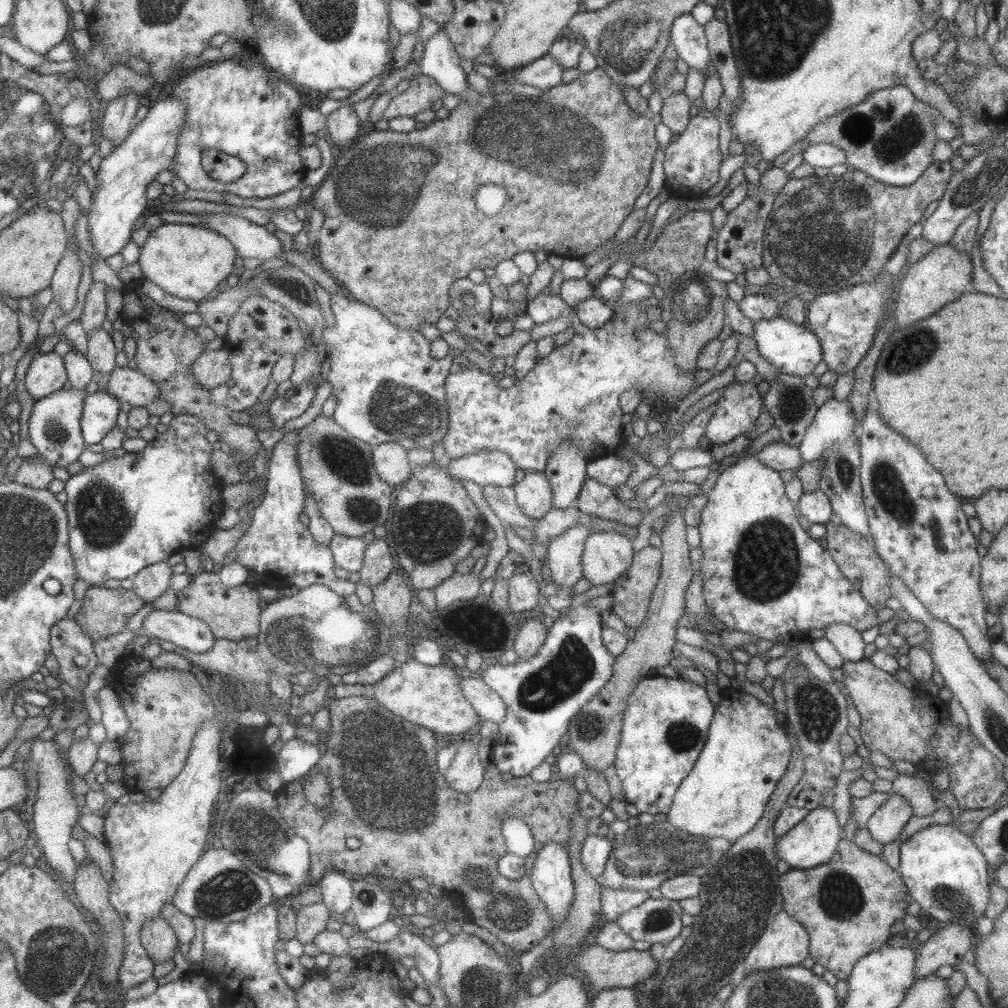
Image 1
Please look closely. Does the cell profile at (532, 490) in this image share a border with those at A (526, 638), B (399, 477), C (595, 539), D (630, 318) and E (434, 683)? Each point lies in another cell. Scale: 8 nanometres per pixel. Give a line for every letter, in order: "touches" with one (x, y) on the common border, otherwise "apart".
A: apart
B: apart
C: apart
D: touches (533, 470)
E: apart

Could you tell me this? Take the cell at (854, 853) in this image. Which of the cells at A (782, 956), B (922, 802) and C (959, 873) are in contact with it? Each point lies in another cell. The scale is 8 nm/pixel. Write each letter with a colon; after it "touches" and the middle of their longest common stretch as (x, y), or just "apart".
A: touches (802, 927)
B: apart
C: touches (904, 885)

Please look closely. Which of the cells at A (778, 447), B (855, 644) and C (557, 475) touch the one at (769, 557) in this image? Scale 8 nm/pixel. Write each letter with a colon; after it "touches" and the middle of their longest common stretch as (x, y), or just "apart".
A: touches (764, 464)
B: touches (844, 624)
C: apart

